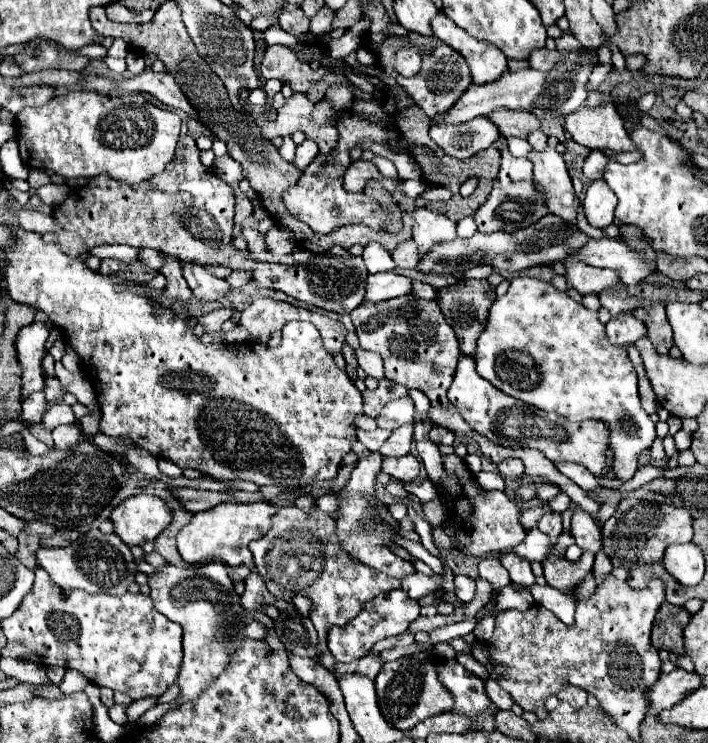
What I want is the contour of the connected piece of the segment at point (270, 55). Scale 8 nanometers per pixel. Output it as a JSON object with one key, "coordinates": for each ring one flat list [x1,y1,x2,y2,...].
{"coordinates":[[268,46,260,72,264,78,278,78,294,92,306,92,312,82,318,82,324,74,330,72,330,68,320,66,318,70,312,70,306,62,298,60,296,54,286,46]]}

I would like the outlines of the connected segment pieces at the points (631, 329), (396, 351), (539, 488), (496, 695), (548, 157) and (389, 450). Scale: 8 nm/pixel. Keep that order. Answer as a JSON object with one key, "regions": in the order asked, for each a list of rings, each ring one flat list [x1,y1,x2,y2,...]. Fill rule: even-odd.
{"regions":[[[622,312,606,324,606,332,612,344,622,346,634,344,638,338,646,336,646,326,642,324,642,320,634,318,634,312]],[[414,294,376,302,376,304,362,302,358,308,350,312,350,318,356,326,360,346,364,350,370,350,382,356,386,378,406,388,416,388,430,398,432,408,428,412,428,418,432,422,460,436,470,436,470,438,478,436,474,430,470,430,460,410,452,402,448,402,448,396,446,396,454,380,460,350,458,350,458,338,454,330,446,324,438,302,422,300]],[[534,484,536,486,536,498,538,500,544,500,544,502,550,502,558,492,560,492,560,488,558,486,554,486,554,484]],[[488,678,488,680,486,680,486,694,488,694,488,698,490,698,496,706,500,706,502,710,510,710,510,708,512,708,512,696,510,696,506,690,500,688,500,684,498,684,496,678]],[[546,146,542,152,530,150,528,158,534,164,534,178,536,186,548,194,548,210,552,214,564,218,566,222,576,224,576,194,572,188,572,180,566,170,566,162,562,154,558,154,554,148]],[[408,422,392,432,386,444,380,448,382,456,406,456,410,452,410,440,414,436,414,422]]]}

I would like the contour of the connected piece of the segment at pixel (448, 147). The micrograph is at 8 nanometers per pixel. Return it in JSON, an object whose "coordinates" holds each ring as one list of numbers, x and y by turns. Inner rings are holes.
{"coordinates":[[478,116,462,124,442,124,442,126,432,124,430,138,448,156,458,160,468,160,476,152,492,146,500,138,500,132,486,116]]}

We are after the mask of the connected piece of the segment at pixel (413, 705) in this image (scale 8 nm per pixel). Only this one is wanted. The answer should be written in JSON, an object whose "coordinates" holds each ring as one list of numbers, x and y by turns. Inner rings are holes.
{"coordinates":[[418,652,412,656,404,656,394,662,386,662,384,670,376,676,376,694,378,706,390,726,412,726,416,720,426,720,430,716,438,716,442,712,450,712,454,706,452,694,438,680,438,666,432,662,428,652]]}

